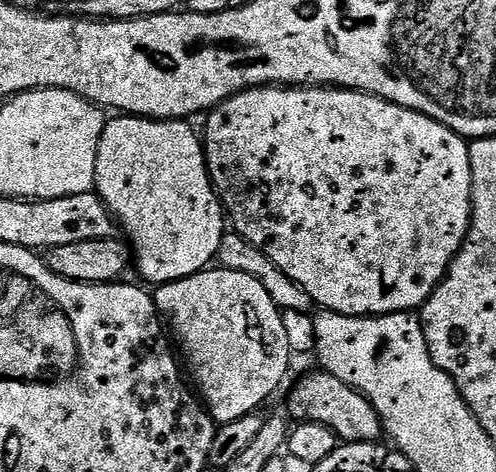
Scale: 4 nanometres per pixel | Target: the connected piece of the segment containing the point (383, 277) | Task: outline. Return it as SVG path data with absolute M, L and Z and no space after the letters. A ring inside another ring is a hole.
M261 86L258 88L246 88L236 96L224 100L217 108L207 113L202 128L202 143L204 156L208 160L208 176L212 180L212 186L216 189L216 195L220 197L227 219L230 221L234 232L240 235L247 243L252 243L262 254L268 256L270 261L289 276L313 299L316 306L329 312L346 314L347 316L389 316L392 312L415 313L424 307L430 298L430 294L442 283L448 274L448 268L452 265L454 257L460 253L465 238L468 236L468 227L472 225L472 167L470 166L470 154L468 153L469 141L460 136L454 130L447 128L442 122L430 118L421 112L415 112L409 108L398 106L389 100L383 100L381 96L371 96L369 92L353 92L350 88L337 88L335 86Z

